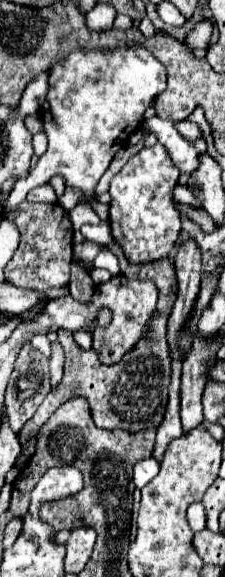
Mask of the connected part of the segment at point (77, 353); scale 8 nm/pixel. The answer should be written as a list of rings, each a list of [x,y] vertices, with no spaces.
[[[171,259],[159,261],[153,273],[153,283],[159,289],[159,305],[157,305],[157,317],[153,317],[153,337],[155,341],[145,345],[137,345],[129,355],[123,357],[117,365],[105,367],[97,361],[97,353],[81,349],[73,341],[73,333],[59,331],[59,343],[65,349],[65,371],[61,383],[45,397],[29,425],[21,429],[19,439],[25,443],[33,433],[37,433],[45,421],[69,399],[85,397],[89,401],[93,423],[101,429],[123,429],[129,433],[137,433],[149,427],[159,427],[161,417],[165,415],[165,401],[167,401],[167,387],[169,387],[169,345],[165,345],[165,323],[169,319],[169,313],[173,309],[173,301],[177,299],[177,277],[175,267]]]

